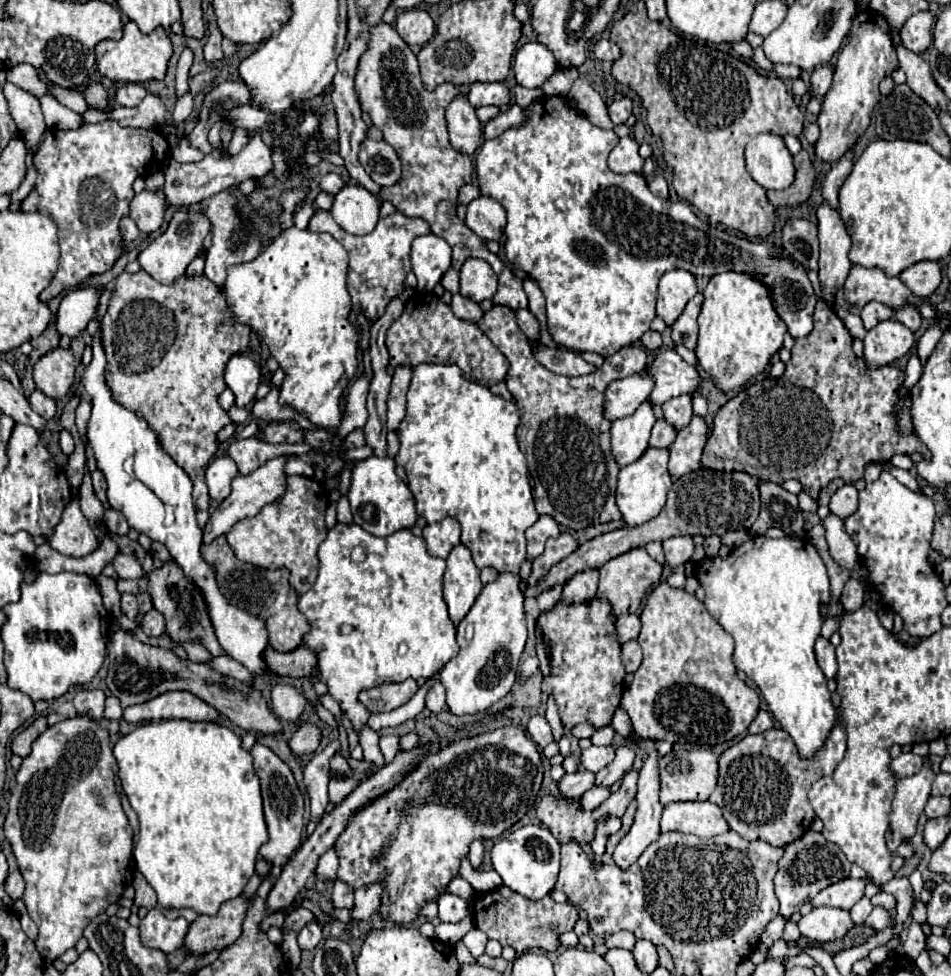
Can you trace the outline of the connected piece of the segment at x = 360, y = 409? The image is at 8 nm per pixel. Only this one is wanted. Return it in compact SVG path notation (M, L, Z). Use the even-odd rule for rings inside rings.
M359 377L353 381L349 397L347 397L347 405L345 405L345 415L343 415L343 423L339 427L339 439L345 439L347 433L361 429L367 423L367 409L365 409L365 399L367 399L367 391L369 391L369 379L367 377Z

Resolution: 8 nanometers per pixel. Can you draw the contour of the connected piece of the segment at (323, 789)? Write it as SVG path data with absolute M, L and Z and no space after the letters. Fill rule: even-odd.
M339 741L329 743L321 753L313 755L313 759L307 763L305 767L305 785L307 785L307 793L311 799L311 821L319 823L323 813L325 813L325 805L329 801L327 797L327 783L329 783L329 759L341 749Z

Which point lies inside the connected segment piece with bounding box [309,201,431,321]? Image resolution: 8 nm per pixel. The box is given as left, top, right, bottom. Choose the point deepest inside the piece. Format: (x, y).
(379, 262)

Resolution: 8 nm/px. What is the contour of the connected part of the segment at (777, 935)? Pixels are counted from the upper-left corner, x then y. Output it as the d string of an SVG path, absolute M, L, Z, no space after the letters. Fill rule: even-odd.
M777 915L769 925L767 925L767 929L765 929L765 933L761 935L761 943L759 943L759 951L763 951L763 953L767 953L767 949L769 949L769 945L771 943L775 943L777 939L781 939L781 935L783 935L783 927L785 927L785 919L781 917L781 915Z

